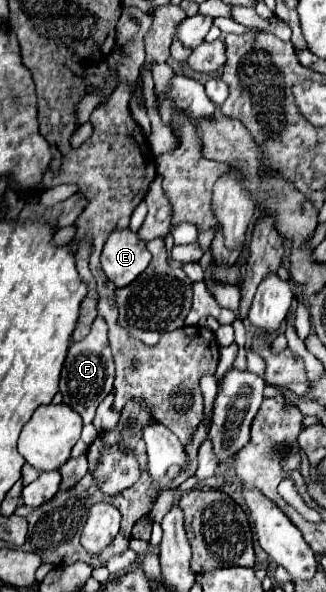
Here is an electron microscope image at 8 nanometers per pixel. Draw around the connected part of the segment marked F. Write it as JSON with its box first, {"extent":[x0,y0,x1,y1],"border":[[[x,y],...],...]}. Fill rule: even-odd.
{"extent":[60,315,114,423],"border":[[[98,315],[92,323],[90,333],[80,343],[70,345],[60,377],[60,391],[64,395],[64,403],[76,409],[82,415],[84,423],[92,423],[96,405],[112,391],[112,383],[114,383],[114,361],[108,343],[108,325],[104,317]]]}

